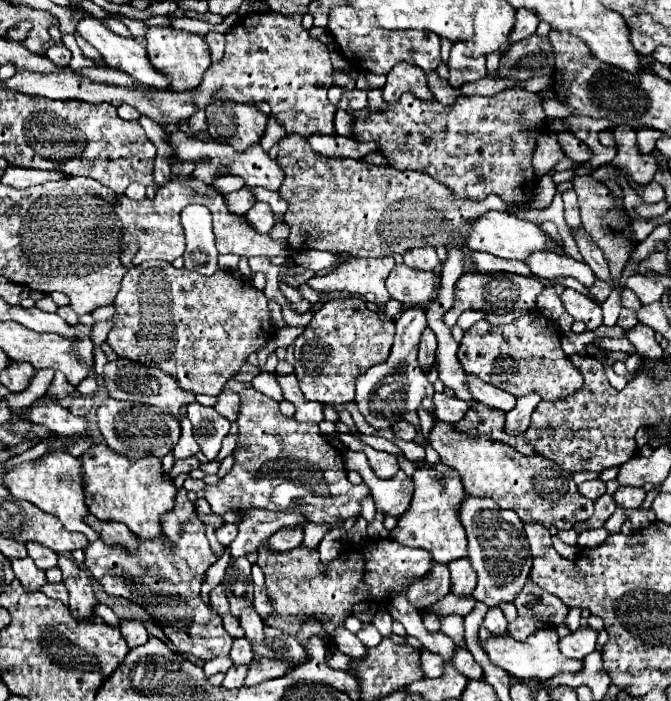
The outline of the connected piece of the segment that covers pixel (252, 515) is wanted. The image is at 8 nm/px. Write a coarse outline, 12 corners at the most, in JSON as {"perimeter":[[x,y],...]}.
{"perimeter":[[248,512],[228,546],[230,560],[256,552],[284,524],[304,524],[292,512]]}

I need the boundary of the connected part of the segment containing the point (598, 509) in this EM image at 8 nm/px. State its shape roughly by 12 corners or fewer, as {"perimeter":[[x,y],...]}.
{"perimeter":[[616,479],[606,483],[606,493],[594,501],[594,513],[573,526],[575,531],[598,529],[617,506]]}

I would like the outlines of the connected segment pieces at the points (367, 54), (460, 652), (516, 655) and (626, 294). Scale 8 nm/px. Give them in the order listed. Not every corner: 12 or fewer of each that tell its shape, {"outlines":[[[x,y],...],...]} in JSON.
{"outlines":[[[334,6],[328,30],[360,70],[398,62],[436,70],[440,38],[386,30],[374,15]],[[456,648],[450,664],[466,678],[482,678],[472,654]],[[554,628],[524,642],[494,636],[480,646],[510,676],[548,680],[582,670],[562,656]],[[622,290],[622,306],[638,310],[642,302],[632,290]]]}

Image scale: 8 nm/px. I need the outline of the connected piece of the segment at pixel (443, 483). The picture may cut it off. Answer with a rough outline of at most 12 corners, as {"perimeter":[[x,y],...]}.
{"perimeter":[[458,472],[414,474],[390,538],[432,562],[466,556]]}

